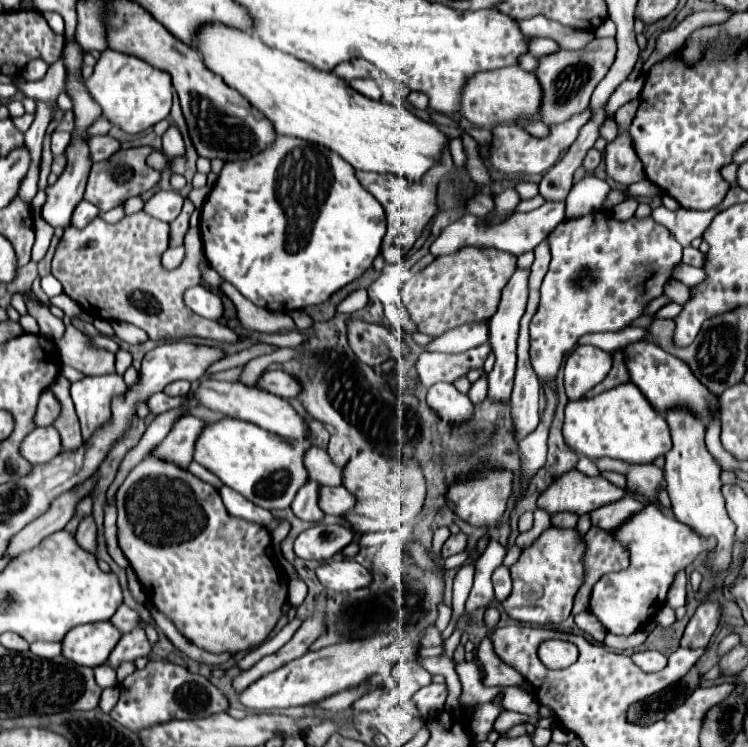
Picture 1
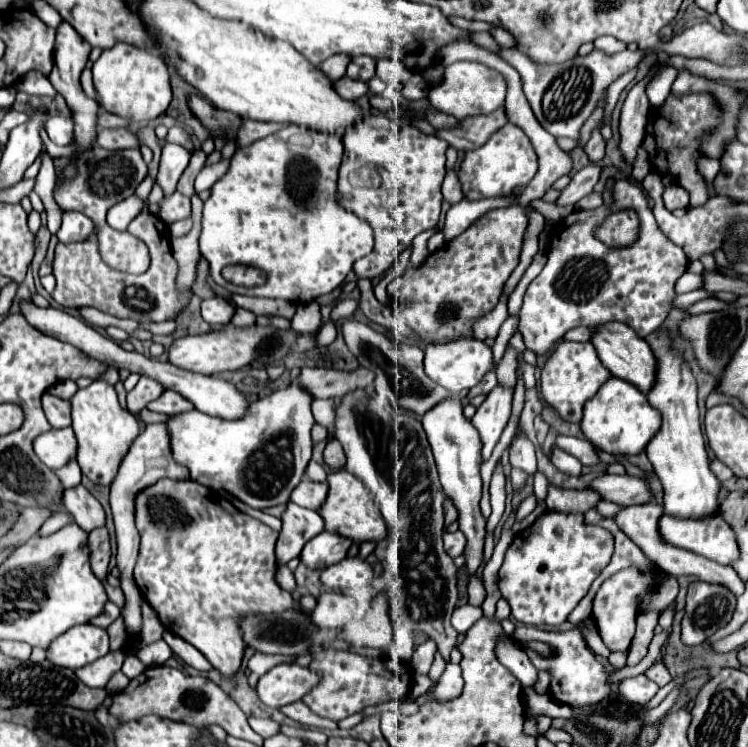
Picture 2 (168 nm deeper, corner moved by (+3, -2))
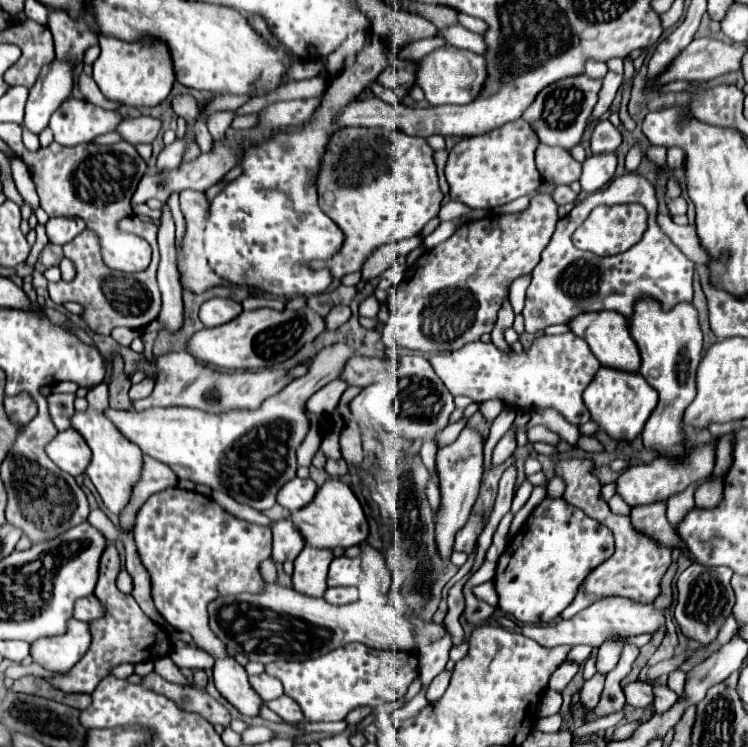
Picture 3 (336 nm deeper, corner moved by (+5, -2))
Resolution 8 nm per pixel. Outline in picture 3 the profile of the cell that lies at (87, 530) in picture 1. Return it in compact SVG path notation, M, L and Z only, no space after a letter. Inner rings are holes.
M107 544L105 552L101 556L101 562L99 562L99 580L97 580L97 588L95 588L95 596L107 608L107 616L103 620L89 622L93 642L91 642L89 652L83 656L83 660L79 660L79 664L75 664L75 668L71 668L67 676L49 680L53 686L63 688L63 692L91 694L97 688L97 684L109 674L111 666L117 666L123 662L137 664L137 662L145 662L145 660L155 660L155 658L167 656L171 652L169 634L163 628L159 628L149 616L143 614L139 604L133 600L133 596L119 592L119 588L115 586L117 574L119 574L119 554L117 554L115 544Z

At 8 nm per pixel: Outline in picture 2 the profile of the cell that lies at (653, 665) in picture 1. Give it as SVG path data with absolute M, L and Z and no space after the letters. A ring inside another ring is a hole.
M655 662L655 664L645 672L645 676L647 676L649 680L653 680L659 688L663 688L665 684L671 682L671 674L667 672L667 668L665 668L663 662Z

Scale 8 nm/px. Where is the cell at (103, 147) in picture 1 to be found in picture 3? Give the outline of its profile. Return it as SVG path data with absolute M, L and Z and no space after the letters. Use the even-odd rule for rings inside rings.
M139 116L139 118L133 118L133 120L123 120L117 126L117 134L133 146L151 144L155 140L159 128L161 128L161 120Z

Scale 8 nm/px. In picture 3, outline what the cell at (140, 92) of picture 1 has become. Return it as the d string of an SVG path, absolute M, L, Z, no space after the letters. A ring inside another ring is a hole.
M99 36L99 46L101 54L93 64L93 78L105 98L131 108L153 108L169 96L175 76L171 72L171 60L163 52L143 48L143 44L127 44L111 36Z

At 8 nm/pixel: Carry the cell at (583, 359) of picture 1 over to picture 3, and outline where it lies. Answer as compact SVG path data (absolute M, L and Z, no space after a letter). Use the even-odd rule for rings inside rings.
M573 332L561 336L539 336L527 352L513 352L509 356L499 352L493 342L485 344L477 340L449 354L435 354L429 358L429 364L453 396L469 396L477 404L499 398L521 410L553 406L573 426L583 426L591 420L589 412L585 412L581 394L601 368L599 360L589 352L587 342Z

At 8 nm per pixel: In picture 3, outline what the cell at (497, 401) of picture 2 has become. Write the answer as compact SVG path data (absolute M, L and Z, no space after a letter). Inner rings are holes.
M465 426L459 438L441 448L437 452L437 476L439 476L439 490L441 490L441 512L435 514L437 524L437 544L441 556L451 556L453 552L453 536L459 528L463 528L471 516L471 508L479 496L481 486L481 472L483 472L483 444L485 438L475 430Z

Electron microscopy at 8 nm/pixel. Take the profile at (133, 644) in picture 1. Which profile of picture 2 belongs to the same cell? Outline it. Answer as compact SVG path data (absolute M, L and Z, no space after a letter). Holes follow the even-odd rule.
M149 424L139 434L139 438L133 442L129 454L121 462L117 478L111 484L111 510L113 510L115 530L117 530L117 568L121 570L121 590L123 590L125 600L127 600L123 616L125 616L125 626L129 628L131 634L141 632L141 608L139 608L141 606L141 592L133 580L133 568L135 568L137 552L139 552L139 532L135 528L133 500L137 498L137 492L141 492L141 488L149 488L149 484L155 484L161 478L189 480L189 470L173 460L171 446L169 446L169 434L167 434L165 424Z

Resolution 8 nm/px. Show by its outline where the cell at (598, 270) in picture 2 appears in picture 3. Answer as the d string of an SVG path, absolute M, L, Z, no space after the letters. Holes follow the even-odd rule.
M635 172L613 178L603 190L581 198L581 202L565 218L559 218L551 242L541 252L541 262L531 272L533 278L527 288L527 298L523 308L525 332L541 334L547 326L567 324L579 314L601 312L601 310L613 310L623 314L627 320L631 320L635 312L635 304L643 300L643 296L657 300L663 310L671 310L675 304L691 302L693 262L659 230L655 216L657 216L655 188ZM627 202L637 202L645 206L649 214L649 228L639 244L635 244L627 252L607 256L607 258L575 248L571 236L595 206L601 204L613 206L613 204L627 204Z

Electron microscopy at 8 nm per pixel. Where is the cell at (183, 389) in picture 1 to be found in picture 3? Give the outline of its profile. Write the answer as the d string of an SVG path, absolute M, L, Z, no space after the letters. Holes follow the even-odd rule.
M141 380L139 384L135 384L135 386L131 386L131 390L129 390L129 398L131 400L139 400L139 398L147 398L151 392L153 392L153 380Z

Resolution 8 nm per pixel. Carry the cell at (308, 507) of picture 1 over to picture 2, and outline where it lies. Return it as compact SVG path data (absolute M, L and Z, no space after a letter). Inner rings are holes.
M289 502L281 520L283 520L283 528L279 532L275 554L279 564L287 564L291 558L301 554L303 546L313 536L317 536L323 530L323 518L313 510Z

